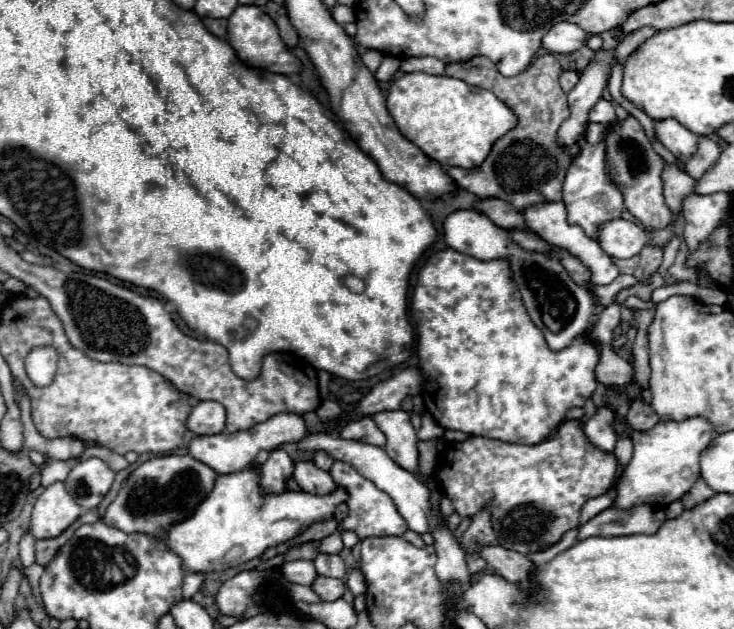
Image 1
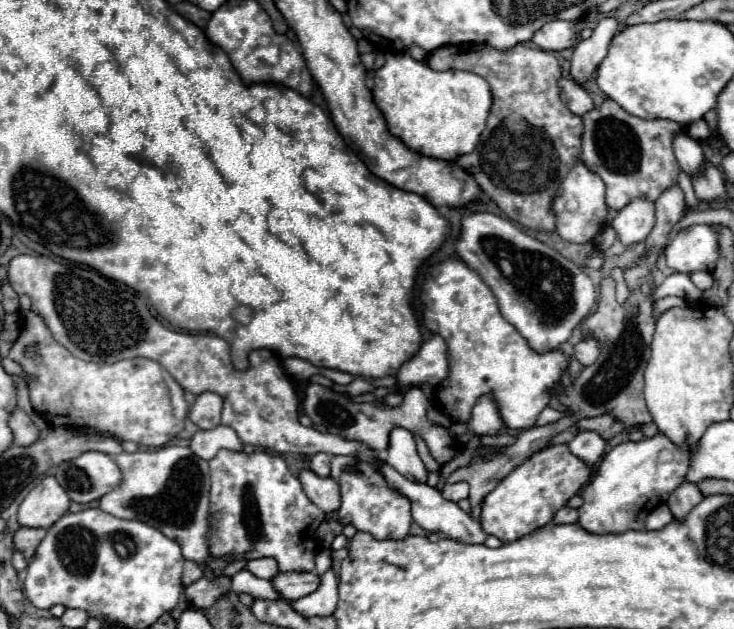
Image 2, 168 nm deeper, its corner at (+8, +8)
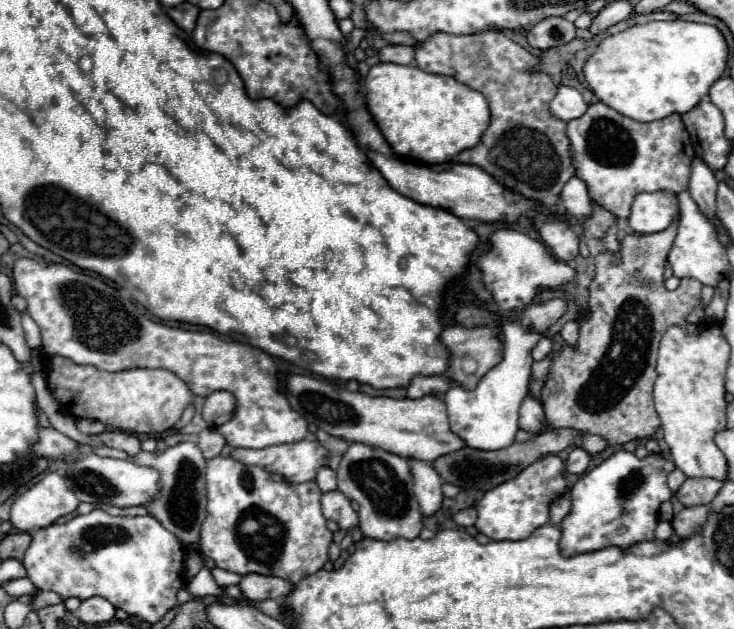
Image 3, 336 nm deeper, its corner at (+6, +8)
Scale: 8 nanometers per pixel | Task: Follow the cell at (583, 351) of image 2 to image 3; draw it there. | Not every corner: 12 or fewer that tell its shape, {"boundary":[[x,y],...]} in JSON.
{"boundary":[[567,322],[561,330],[565,346],[577,346],[577,322]]}

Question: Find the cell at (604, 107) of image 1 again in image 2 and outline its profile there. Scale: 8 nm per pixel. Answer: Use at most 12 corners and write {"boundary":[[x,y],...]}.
{"boundary":[[559,80],[563,104],[577,116],[593,106],[591,96],[573,80]]}

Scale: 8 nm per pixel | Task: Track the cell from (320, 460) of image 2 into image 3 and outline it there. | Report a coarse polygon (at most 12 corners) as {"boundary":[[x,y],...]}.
{"boundary":[[329,466],[317,472],[315,482],[323,492],[335,490],[335,472]]}

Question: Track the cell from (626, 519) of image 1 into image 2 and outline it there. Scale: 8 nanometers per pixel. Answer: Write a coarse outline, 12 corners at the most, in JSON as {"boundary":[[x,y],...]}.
{"boundary":[[563,506],[555,518],[555,524],[575,524],[577,510]]}

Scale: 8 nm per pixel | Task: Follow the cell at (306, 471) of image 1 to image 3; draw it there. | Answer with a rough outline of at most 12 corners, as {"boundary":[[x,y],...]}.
{"boundary":[[323,492],[321,508],[339,528],[357,526],[357,512],[339,492]]}

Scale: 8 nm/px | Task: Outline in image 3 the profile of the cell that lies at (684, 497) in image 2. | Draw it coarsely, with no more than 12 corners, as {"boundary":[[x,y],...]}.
{"boundary":[[709,506],[683,508],[673,518],[673,530],[679,538],[697,532],[705,524]]}

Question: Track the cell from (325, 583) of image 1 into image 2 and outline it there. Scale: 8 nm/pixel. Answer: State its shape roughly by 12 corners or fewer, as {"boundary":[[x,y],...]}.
{"boundary":[[279,572],[273,588],[299,600],[319,588],[313,572]]}

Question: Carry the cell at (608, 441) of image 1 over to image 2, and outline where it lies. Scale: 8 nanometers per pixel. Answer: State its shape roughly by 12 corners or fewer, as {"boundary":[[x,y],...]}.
{"boundary":[[579,432],[569,450],[587,466],[603,456],[605,440]]}

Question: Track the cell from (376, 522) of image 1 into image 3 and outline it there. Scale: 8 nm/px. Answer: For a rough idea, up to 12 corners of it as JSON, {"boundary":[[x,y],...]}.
{"boundary":[[351,444],[337,488],[375,540],[423,530],[405,458]]}

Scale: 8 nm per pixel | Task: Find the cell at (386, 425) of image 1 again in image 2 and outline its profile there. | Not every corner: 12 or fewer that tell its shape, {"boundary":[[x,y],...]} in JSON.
{"boundary":[[391,432],[385,462],[413,482],[427,482],[413,434]]}

